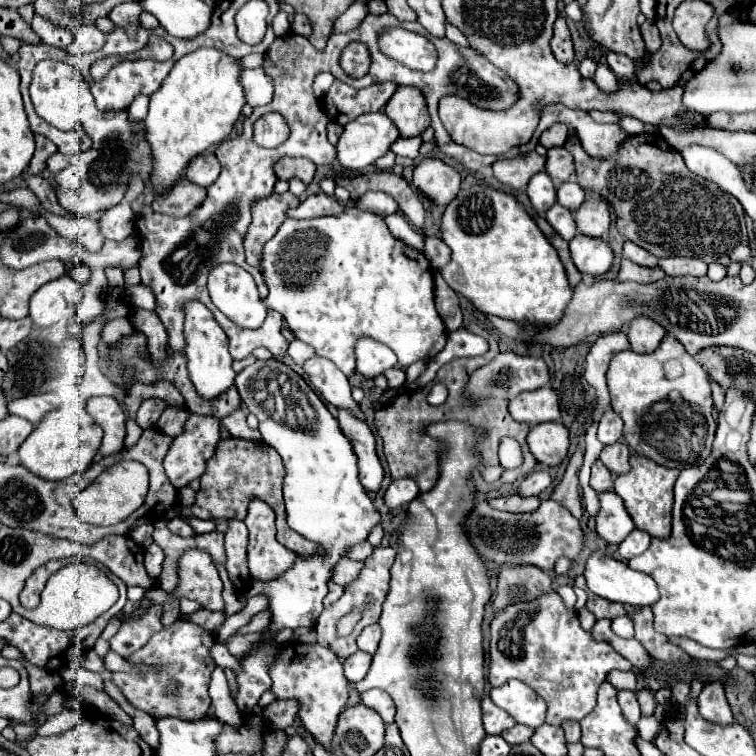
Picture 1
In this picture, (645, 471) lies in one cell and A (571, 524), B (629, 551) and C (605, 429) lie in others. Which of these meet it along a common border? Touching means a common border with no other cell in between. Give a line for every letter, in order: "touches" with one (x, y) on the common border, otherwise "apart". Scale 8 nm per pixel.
A: apart
B: touches (645, 531)
C: apart

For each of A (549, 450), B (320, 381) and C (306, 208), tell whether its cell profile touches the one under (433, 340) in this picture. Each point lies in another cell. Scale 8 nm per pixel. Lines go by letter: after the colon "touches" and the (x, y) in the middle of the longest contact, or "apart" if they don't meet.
A: apart
B: touches (334, 364)
C: touches (318, 216)

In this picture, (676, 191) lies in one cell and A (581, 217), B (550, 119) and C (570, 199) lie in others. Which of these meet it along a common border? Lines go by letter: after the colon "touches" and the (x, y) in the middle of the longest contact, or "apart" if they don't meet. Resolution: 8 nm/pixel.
A: touches (605, 201)
B: touches (598, 157)
C: touches (581, 186)

